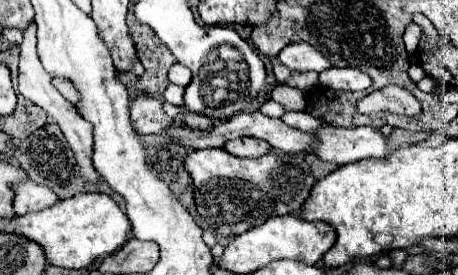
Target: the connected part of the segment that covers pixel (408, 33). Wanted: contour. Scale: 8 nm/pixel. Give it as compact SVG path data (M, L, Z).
M415 23L407 25L407 29L405 29L405 35L403 35L403 41L405 41L407 53L415 53L415 49L417 49L417 43L419 43L419 37L421 37L421 29L419 29Z

